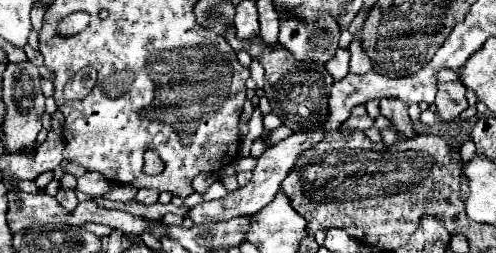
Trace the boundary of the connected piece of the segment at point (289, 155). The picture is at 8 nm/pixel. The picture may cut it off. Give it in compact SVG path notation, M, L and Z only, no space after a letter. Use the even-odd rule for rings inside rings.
M292 133L288 139L276 143L276 145L270 145L260 157L258 157L258 165L254 169L254 175L252 175L252 181L236 191L230 191L226 197L222 199L216 199L216 201L204 201L196 207L192 207L188 211L188 219L192 223L210 223L210 221L226 221L226 219L232 219L232 217L238 217L238 215L254 215L258 213L260 209L264 209L278 193L280 189L280 183L284 181L284 177L288 175L290 167L294 167L296 159L306 151L310 149L316 141L320 141L318 137L322 137L320 133L312 133L312 135L302 135L302 133Z

